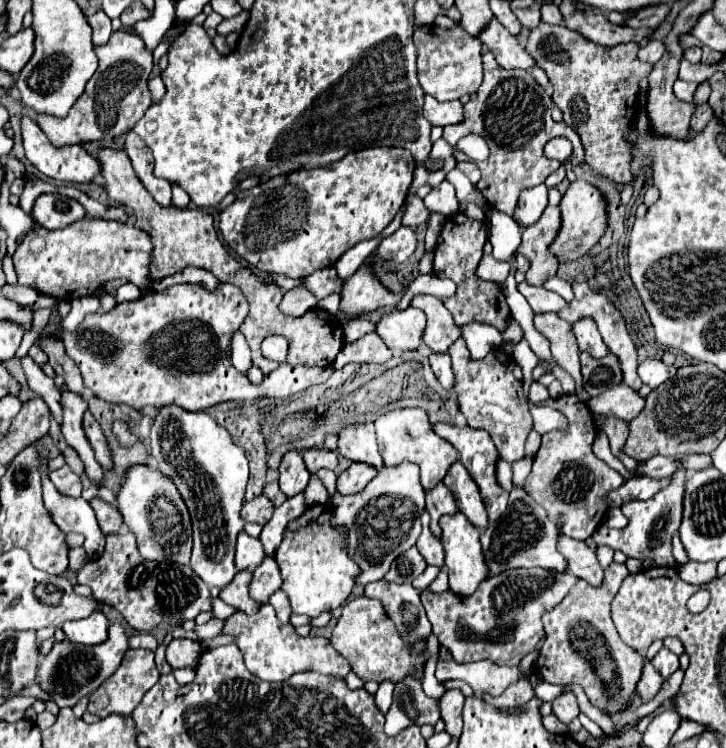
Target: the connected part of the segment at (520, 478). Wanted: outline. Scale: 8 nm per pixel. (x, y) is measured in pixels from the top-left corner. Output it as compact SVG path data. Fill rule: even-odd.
M526 458L514 462L514 464L512 464L512 470L514 470L514 484L522 486L524 480L526 480L526 476L530 474L530 468L532 468L532 462L526 460Z

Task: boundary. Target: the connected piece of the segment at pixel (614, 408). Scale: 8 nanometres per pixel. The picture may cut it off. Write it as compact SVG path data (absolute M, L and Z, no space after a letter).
M618 384L614 388L590 398L588 406L592 412L600 412L600 414L630 422L644 408L644 398L640 398L638 392L634 392L626 384Z

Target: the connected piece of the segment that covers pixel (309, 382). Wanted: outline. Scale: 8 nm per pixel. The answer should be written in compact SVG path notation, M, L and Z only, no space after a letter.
M220 282L216 290L208 290L202 284L176 284L162 292L148 292L134 302L116 304L110 312L88 314L78 326L78 334L62 334L60 340L64 340L68 356L80 368L84 386L90 388L96 398L126 404L134 410L142 410L144 406L162 408L174 404L196 412L230 400L256 400L260 396L288 398L328 380L332 368L292 368L282 364L282 368L268 374L260 386L254 386L232 366L230 356L232 338L246 320L246 314L248 302L234 284Z

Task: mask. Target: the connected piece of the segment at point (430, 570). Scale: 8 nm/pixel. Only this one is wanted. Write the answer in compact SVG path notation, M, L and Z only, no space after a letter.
M428 566L428 568L426 568L426 570L424 570L424 572L422 572L414 582L412 582L412 586L414 586L416 590L420 590L420 592L422 592L422 590L426 590L426 586L436 578L436 574L438 574L438 572L440 572L440 568L438 568L438 566Z

